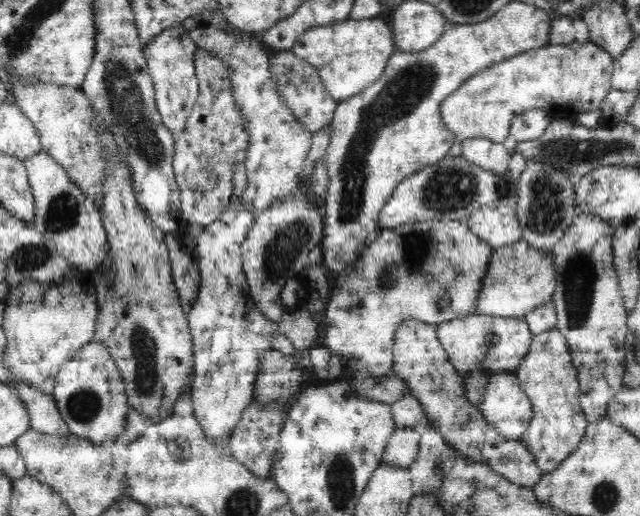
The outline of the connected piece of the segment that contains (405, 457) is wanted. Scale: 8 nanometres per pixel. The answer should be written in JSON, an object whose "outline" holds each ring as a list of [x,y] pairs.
{"outline":[[[397,428],[385,448],[382,461],[408,469],[417,459],[419,448],[420,437],[415,428]]]}

